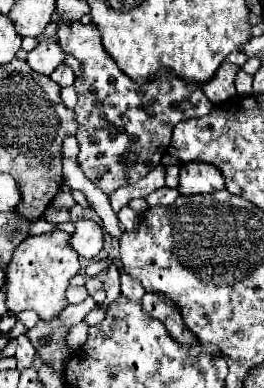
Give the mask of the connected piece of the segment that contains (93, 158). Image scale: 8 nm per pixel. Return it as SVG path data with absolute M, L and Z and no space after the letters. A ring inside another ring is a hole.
M60 21L58 37L60 47L66 53L72 51L82 65L82 73L74 81L74 89L78 93L78 103L74 107L78 121L76 139L80 143L78 163L86 179L90 179L106 195L114 193L122 185L136 183L140 177L152 171L168 151L172 129L180 121L204 117L214 109L212 101L198 85L184 83L168 71L160 73L150 83L134 83L118 69L108 53L104 53L100 33L92 23ZM126 151L134 151L138 155L138 163L134 167L122 167L120 159L126 155Z

